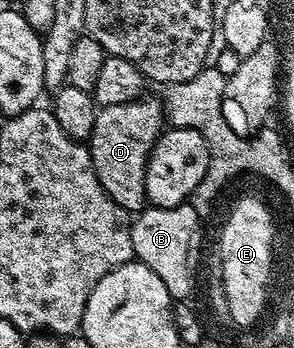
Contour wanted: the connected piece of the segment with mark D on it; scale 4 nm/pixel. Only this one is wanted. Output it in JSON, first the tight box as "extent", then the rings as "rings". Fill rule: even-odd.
{"extent":[87,98,165,213],"rings":[[[147,98],[102,106],[87,143],[102,188],[129,213],[140,212],[146,206],[147,162],[165,123],[162,104]]]}

